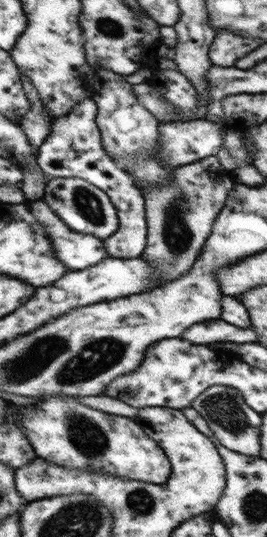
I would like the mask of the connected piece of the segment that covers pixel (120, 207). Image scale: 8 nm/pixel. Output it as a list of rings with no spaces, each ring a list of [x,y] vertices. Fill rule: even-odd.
[[[92,98],[74,105],[66,115],[57,117],[51,125],[49,136],[37,151],[37,165],[48,178],[76,177],[102,189],[109,195],[112,205],[117,209],[119,228],[103,240],[108,258],[136,258],[146,247],[147,221],[145,218],[145,199],[141,188],[133,184],[130,173],[120,168],[109,158],[101,142],[101,131],[96,123],[98,107]]]

